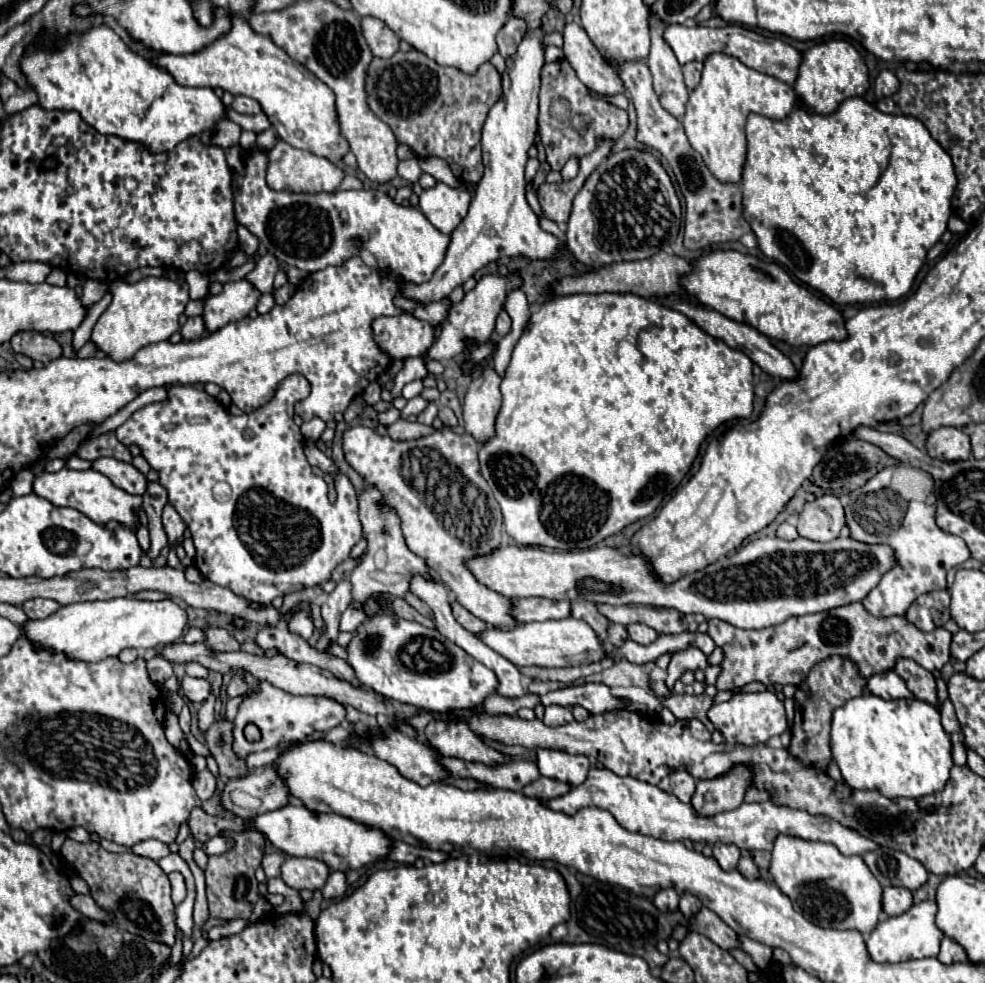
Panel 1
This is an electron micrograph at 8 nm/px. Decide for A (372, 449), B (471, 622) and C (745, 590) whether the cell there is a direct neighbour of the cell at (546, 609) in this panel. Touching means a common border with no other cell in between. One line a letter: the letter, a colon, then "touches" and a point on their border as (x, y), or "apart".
A: touches (510, 613)
B: apart
C: touches (543, 597)

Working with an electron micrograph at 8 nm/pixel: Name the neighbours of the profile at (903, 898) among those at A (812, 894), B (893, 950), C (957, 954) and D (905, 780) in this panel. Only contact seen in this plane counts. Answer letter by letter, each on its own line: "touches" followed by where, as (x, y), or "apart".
A: touches (881, 901)
B: touches (898, 914)
C: apart
D: apart

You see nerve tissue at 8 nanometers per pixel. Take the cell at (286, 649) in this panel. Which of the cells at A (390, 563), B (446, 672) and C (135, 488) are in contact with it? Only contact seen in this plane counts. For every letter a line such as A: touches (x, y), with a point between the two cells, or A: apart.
A: apart
B: touches (353, 673)
C: apart

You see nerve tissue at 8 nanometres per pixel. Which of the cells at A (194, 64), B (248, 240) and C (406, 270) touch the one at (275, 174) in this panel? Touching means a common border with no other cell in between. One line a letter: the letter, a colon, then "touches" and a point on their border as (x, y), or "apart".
A: touches (308, 150)
B: apart
C: touches (288, 188)

